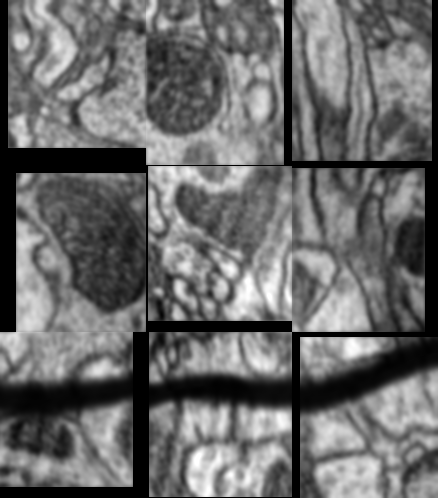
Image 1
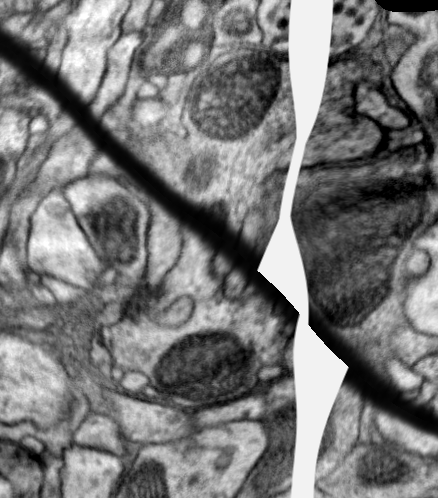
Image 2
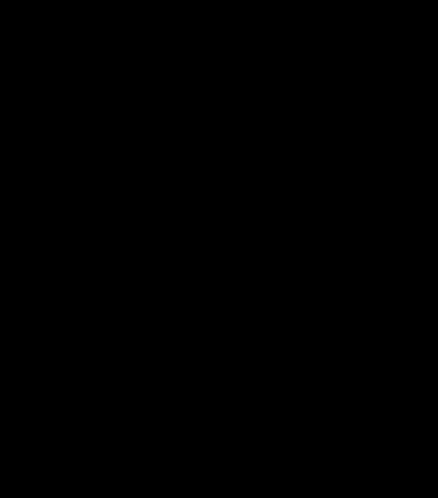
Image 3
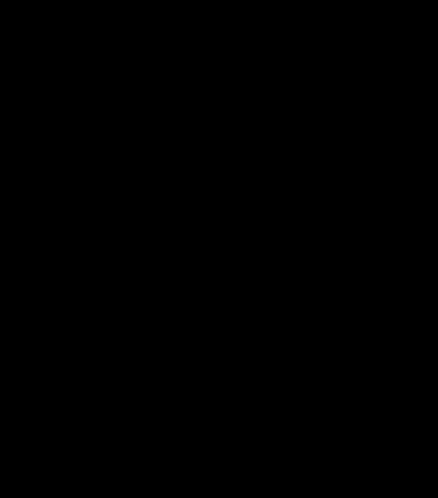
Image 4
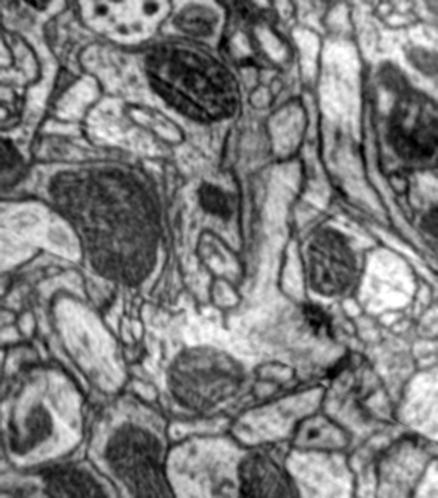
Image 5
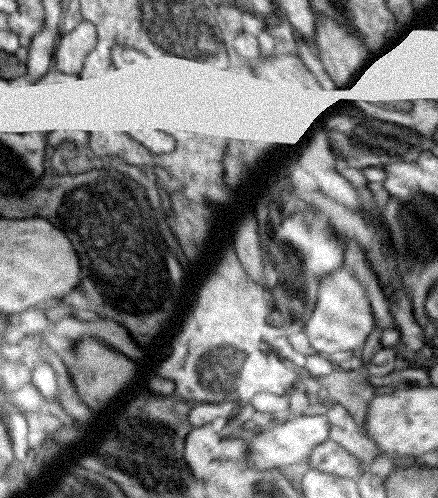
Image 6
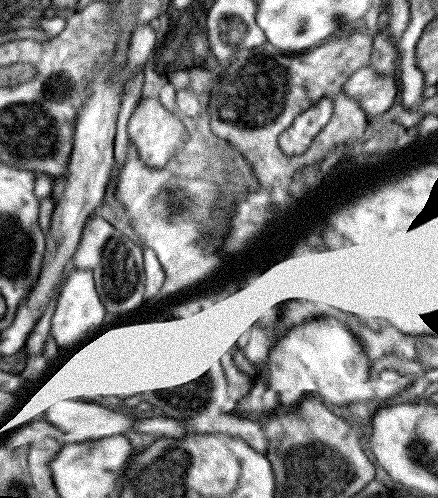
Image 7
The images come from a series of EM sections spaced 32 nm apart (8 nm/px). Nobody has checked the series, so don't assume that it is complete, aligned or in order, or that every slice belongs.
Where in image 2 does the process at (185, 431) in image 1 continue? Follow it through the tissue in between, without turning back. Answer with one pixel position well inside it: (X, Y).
(253, 406)

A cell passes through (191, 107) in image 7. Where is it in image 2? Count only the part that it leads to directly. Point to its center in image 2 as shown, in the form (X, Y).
(148, 112)

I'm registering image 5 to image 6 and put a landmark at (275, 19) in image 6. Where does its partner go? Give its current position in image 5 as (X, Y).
(287, 64)

